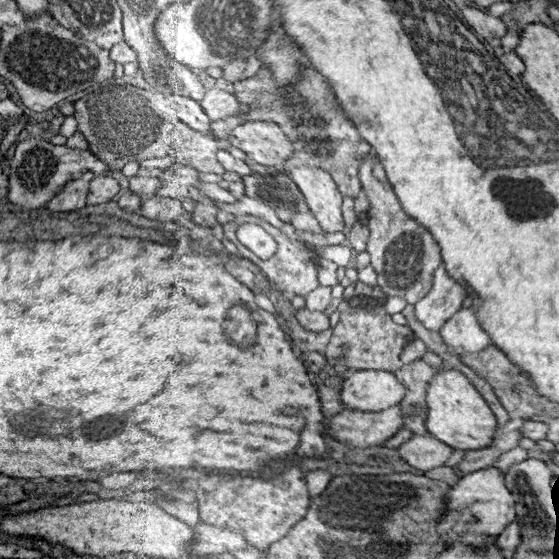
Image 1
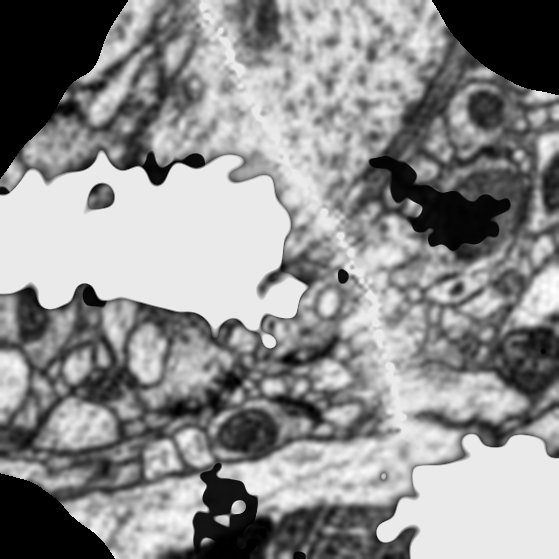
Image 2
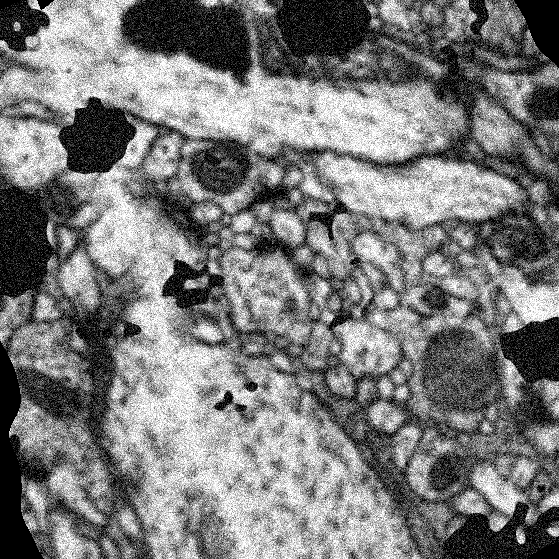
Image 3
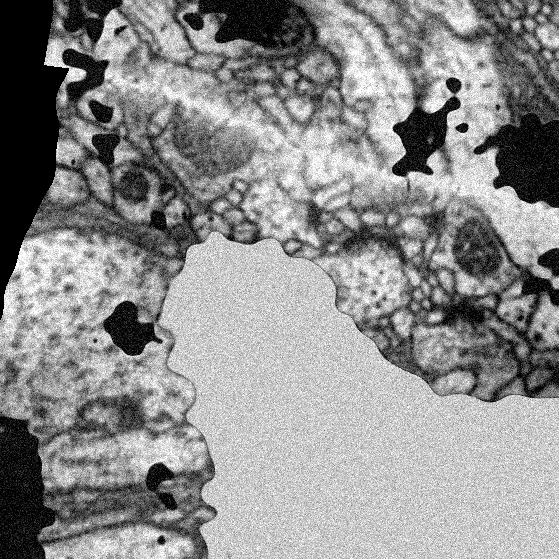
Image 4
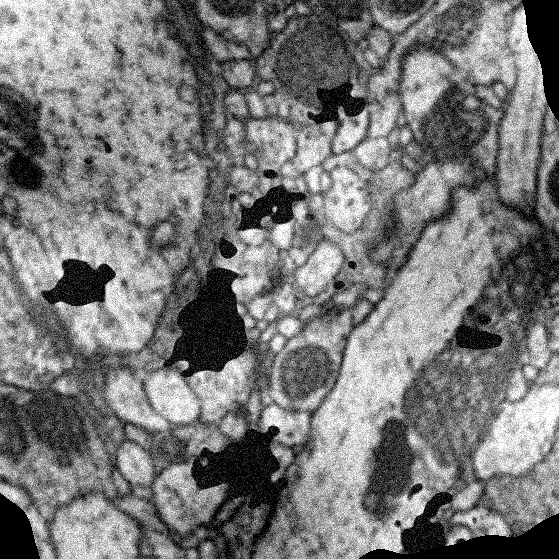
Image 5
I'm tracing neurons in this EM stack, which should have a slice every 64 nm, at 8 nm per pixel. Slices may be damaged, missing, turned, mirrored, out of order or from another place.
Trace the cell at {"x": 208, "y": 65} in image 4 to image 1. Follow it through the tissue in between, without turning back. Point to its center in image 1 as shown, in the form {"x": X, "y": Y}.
{"x": 122, "y": 54}

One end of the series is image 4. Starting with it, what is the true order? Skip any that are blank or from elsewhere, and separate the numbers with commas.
4, 3, 2, 5, 1

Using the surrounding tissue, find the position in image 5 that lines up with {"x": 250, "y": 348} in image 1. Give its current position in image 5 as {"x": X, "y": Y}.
{"x": 149, "y": 259}

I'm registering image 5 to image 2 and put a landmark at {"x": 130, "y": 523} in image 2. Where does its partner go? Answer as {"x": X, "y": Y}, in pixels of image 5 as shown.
{"x": 303, "y": 531}

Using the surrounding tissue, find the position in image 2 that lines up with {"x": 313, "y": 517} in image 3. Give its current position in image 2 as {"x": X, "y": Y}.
{"x": 342, "y": 79}

